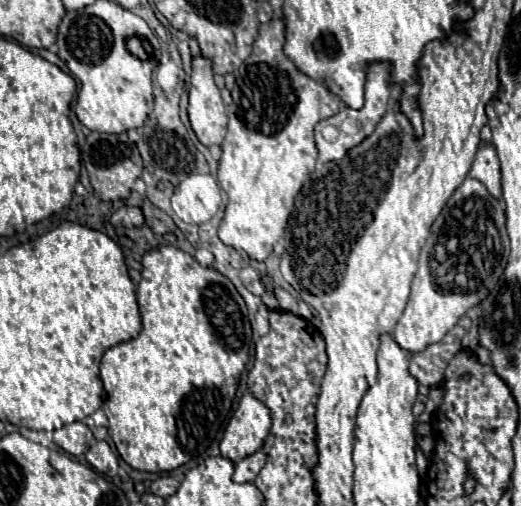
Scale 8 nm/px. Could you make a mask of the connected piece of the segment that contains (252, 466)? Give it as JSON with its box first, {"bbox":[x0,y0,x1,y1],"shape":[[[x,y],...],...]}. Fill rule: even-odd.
{"bbox":[233,451,267,483],"shape":[[[257,451],[257,453],[253,453],[253,455],[245,457],[243,461],[239,461],[239,463],[235,465],[233,481],[237,481],[237,483],[243,483],[243,481],[253,481],[253,479],[259,475],[259,471],[263,469],[266,459],[267,457],[263,451]]]}

